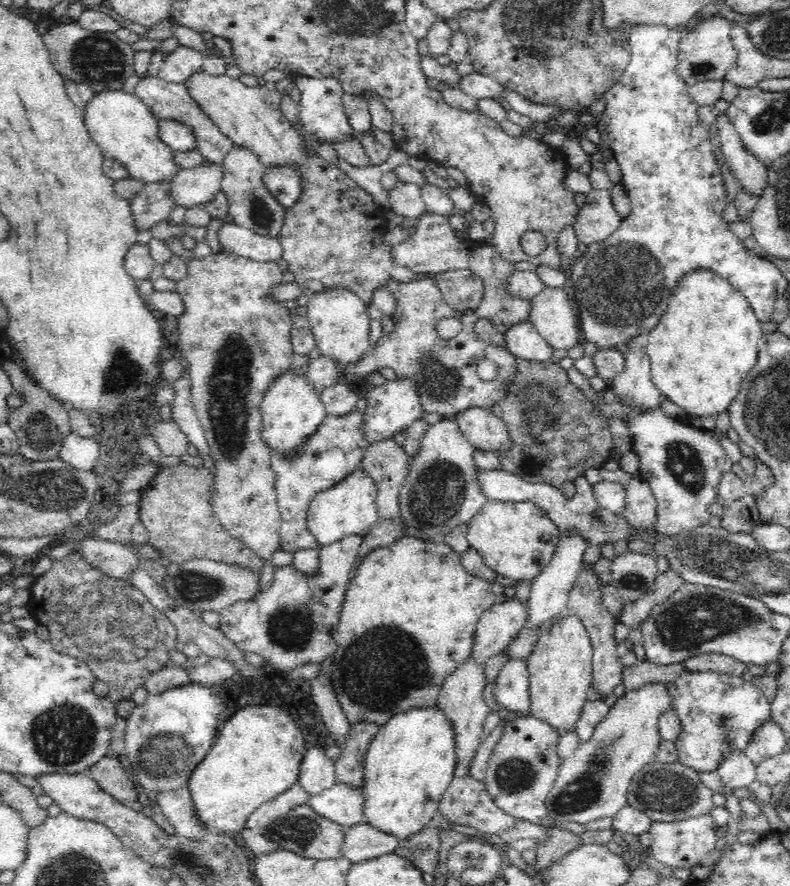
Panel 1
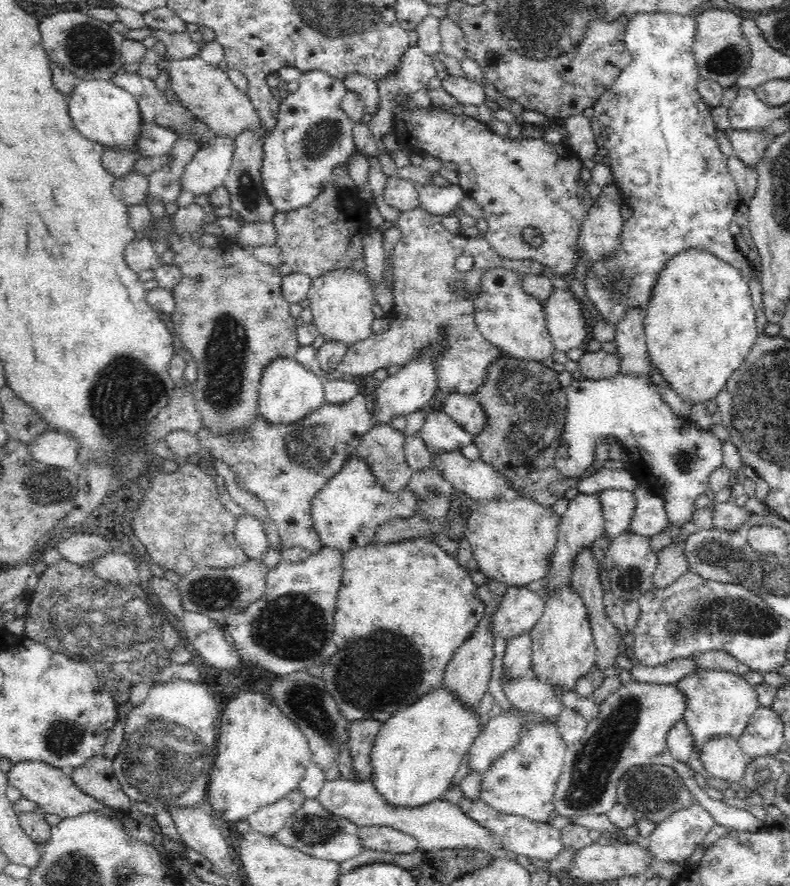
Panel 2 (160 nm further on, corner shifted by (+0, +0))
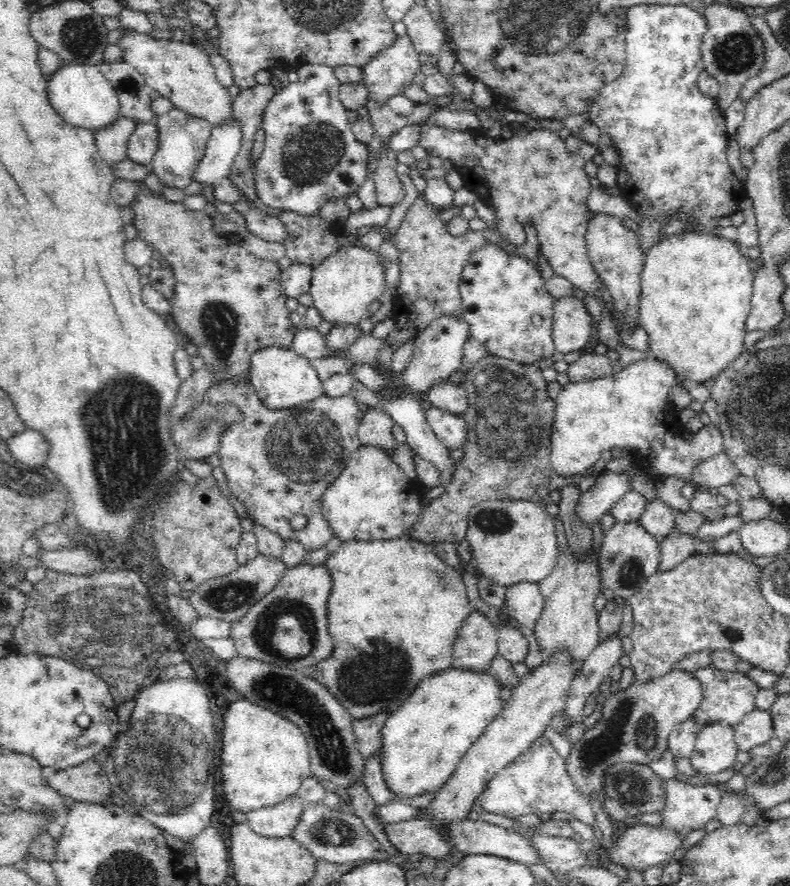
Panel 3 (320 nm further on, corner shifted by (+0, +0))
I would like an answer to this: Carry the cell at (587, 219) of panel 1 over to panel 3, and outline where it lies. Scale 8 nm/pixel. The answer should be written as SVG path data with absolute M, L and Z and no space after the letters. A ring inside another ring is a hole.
M596 214L587 226L585 239L589 259L593 264L600 281L611 293L615 312L619 314L617 324L621 330L634 330L640 326L641 300L641 271L643 270L644 256L639 250L637 240L623 220L612 214Z

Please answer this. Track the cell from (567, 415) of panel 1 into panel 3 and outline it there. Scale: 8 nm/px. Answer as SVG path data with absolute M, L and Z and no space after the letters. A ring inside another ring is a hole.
M490 355L483 358L466 374L460 384L468 393L470 408L464 419L468 430L468 439L464 444L464 456L458 462L456 478L445 487L444 494L430 500L421 508L420 516L405 534L408 538L415 538L424 544L434 542L451 542L458 544L466 537L468 518L472 509L486 500L502 494L510 499L526 499L541 504L543 507L552 504L550 494L559 491L564 486L578 486L585 476L602 473L607 462L612 460L612 452L604 451L596 461L593 469L576 476L560 476L552 467L549 459L551 437L553 436L554 418L556 418L556 399L548 394L548 382L542 376L542 369L536 364L521 364L518 360Z

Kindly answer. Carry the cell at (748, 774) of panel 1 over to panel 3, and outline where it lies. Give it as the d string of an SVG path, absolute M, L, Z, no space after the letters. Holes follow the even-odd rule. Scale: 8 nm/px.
M712 724L712 726L702 726L699 729L694 752L690 756L692 767L700 775L720 774L732 766L739 765L736 761L737 742L735 739L735 729L726 724Z

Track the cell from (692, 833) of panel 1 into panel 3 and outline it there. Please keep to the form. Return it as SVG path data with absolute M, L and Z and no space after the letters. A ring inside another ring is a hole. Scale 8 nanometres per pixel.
M681 780L664 781L666 787L666 810L661 812L662 830L673 830L679 840L686 840L694 830L704 828L710 820L717 818L717 808L721 801L722 792L712 784L692 785Z

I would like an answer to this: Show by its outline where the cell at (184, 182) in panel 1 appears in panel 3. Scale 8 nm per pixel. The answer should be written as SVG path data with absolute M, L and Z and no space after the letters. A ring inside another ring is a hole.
M235 120L213 126L204 157L194 168L193 181L207 187L229 177L241 147L242 131Z

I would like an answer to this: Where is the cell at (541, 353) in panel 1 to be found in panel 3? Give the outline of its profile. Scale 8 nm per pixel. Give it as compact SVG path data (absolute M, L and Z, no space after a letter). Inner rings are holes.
M488 244L472 252L461 275L462 307L464 307L462 319L467 322L470 336L486 345L490 354L494 356L506 357L526 364L552 358L555 352L552 332L553 304L556 300L546 291L544 278L527 258L522 258L510 248L502 250L493 244Z

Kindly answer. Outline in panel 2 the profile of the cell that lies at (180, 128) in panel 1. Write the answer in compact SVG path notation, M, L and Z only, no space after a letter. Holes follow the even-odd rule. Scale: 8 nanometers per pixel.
M156 122L145 123L140 134L139 150L142 157L171 154L177 146L179 134L174 129Z

